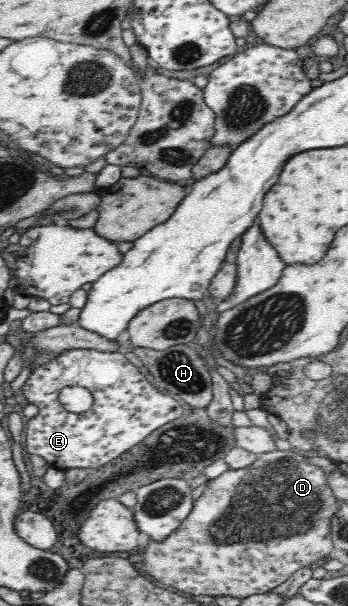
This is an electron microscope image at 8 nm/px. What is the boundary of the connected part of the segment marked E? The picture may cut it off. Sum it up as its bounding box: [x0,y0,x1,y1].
[22,349,183,470]

